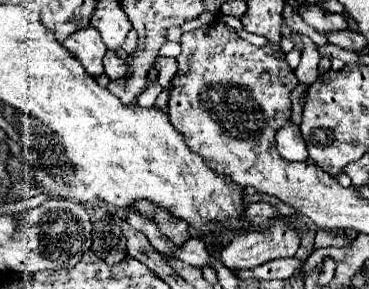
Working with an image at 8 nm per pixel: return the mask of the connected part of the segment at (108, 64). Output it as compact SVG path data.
M107 51L105 59L103 59L103 69L105 69L105 75L109 79L121 79L121 77L125 77L127 65L121 57L117 57L115 51Z

